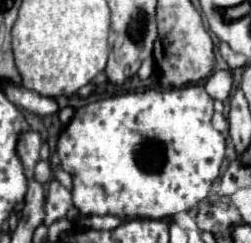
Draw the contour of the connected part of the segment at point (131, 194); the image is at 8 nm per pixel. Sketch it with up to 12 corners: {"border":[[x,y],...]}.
{"border":[[203,85],[91,101],[57,153],[81,215],[201,203],[225,139]]}

